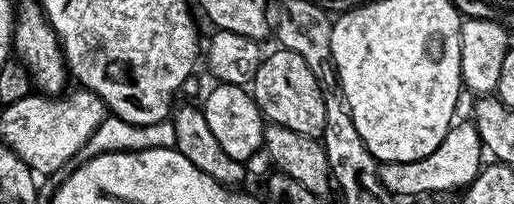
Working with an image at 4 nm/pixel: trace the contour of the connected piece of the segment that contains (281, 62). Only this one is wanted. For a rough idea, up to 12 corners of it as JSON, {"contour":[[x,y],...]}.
{"contour":[[298,53],[265,54],[250,84],[269,124],[320,137],[326,101]]}

